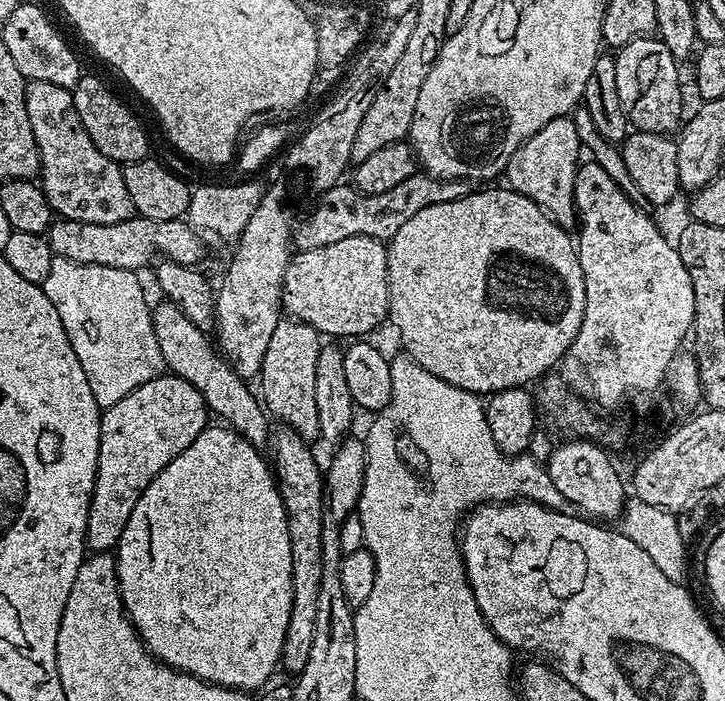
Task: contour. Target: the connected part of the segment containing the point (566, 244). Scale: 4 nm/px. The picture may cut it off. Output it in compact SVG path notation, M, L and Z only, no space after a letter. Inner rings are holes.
M484 186L481 192L469 191L467 196L454 202L438 202L438 206L426 206L426 210L418 210L410 222L402 225L402 230L387 241L388 249L388 289L390 302L388 315L390 324L396 327L400 340L404 343L407 359L418 362L422 370L430 370L434 378L442 378L442 382L450 382L450 386L458 386L467 392L491 394L507 388L522 388L531 385L531 380L544 376L552 367L559 365L568 347L574 342L578 330L582 326L582 314L586 310L586 286L580 265L580 254L577 245L568 235L569 229L557 224L545 209L539 208L526 194L518 194L507 186Z

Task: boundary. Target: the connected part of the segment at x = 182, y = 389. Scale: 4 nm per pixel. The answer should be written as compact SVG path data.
M161 374L138 386L122 402L103 409L100 417L100 445L96 485L86 518L87 547L93 553L111 553L130 522L130 514L142 490L165 466L210 424L210 411L202 394L181 376Z

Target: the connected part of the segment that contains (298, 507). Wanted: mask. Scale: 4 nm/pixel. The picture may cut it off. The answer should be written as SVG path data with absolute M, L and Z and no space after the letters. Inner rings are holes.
M277 427L271 433L270 464L274 469L280 497L288 515L290 530L290 558L292 559L292 605L290 606L290 622L286 625L286 642L282 642L280 664L291 674L299 674L306 666L306 658L310 658L310 645L314 643L314 617L318 610L318 590L322 582L322 526L324 525L324 472L322 464L316 461L311 452L309 441L303 440L292 428Z

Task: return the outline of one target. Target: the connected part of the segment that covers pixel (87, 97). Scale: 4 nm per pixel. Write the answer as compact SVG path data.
M81 75L80 81L71 88L74 98L74 110L78 110L78 118L82 118L82 126L86 126L86 134L116 164L121 166L133 164L149 155L144 148L144 136L139 115L132 112L99 80L96 76Z

